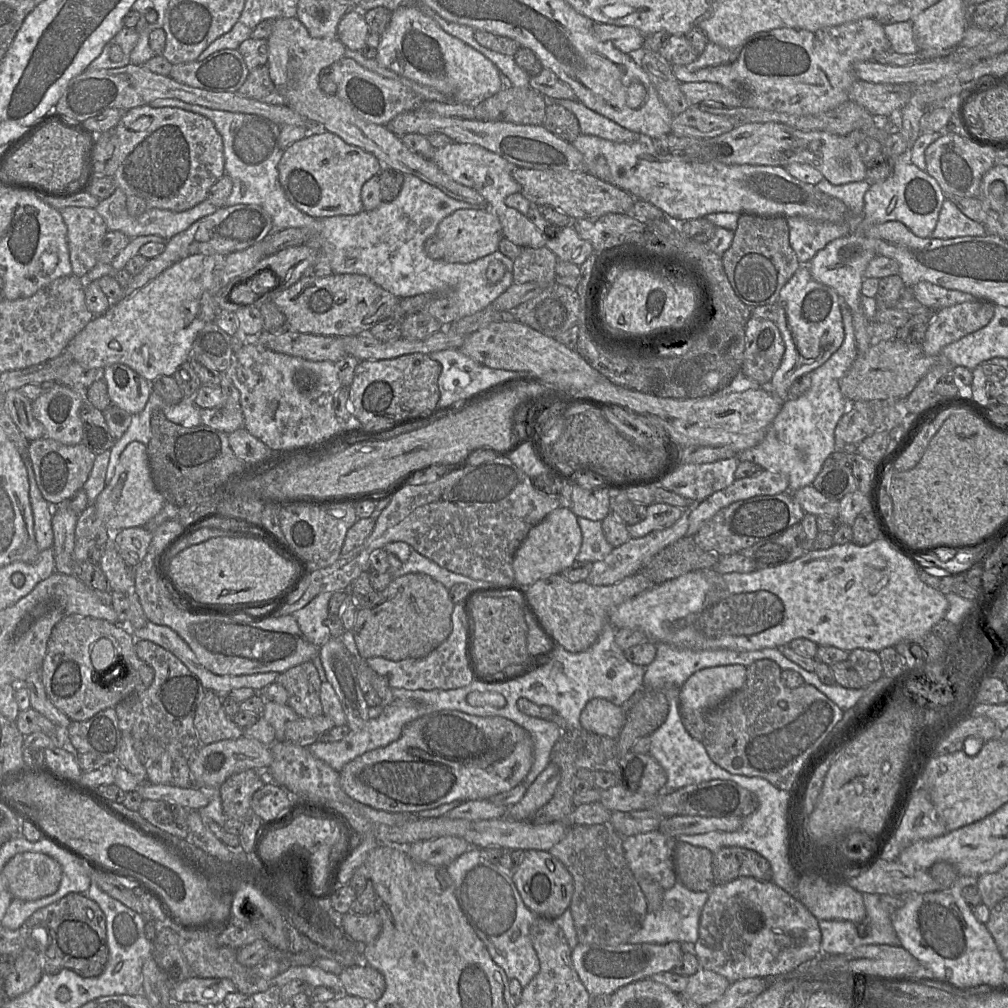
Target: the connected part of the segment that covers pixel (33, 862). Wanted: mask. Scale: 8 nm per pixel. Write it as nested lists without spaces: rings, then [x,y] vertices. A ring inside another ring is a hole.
[[[23,852],[6,863],[3,877],[14,899],[34,901],[53,895],[58,890],[62,868],[45,854]]]

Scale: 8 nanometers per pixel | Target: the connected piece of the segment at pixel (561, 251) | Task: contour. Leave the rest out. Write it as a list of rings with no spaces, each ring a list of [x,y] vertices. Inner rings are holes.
[[[573,225],[562,227],[555,237],[548,238],[546,247],[557,256],[558,260],[578,266],[594,253],[592,244],[581,239]]]

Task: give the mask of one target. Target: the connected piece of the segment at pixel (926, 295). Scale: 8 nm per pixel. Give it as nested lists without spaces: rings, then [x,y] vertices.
[[[927,281],[916,283],[912,286],[912,290],[916,299],[921,304],[933,311],[938,311],[959,303],[977,300],[977,298],[970,293],[947,289]]]

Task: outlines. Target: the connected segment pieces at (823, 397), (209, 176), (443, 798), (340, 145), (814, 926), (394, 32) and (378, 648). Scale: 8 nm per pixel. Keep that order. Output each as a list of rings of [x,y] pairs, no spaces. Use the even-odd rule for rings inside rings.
[[[840,296],[839,305],[844,327],[844,341],[842,345],[823,365],[811,372],[811,387],[806,393],[797,399],[788,399],[783,403],[780,412],[768,427],[764,439],[752,448],[737,452],[736,458],[738,462],[754,462],[764,470],[786,475],[789,481],[788,491],[791,493],[804,486],[813,484],[813,481],[822,469],[824,461],[835,451],[835,428],[849,406],[848,400],[841,392],[839,380],[847,373],[856,359],[857,348],[853,317],[850,308]]]
[[[149,105],[136,107],[125,111],[117,126],[113,129],[113,144],[116,150],[117,168],[113,179],[116,187],[120,188],[126,196],[138,196],[145,200],[148,208],[157,208],[163,210],[170,210],[173,212],[182,212],[193,208],[199,203],[207,199],[210,188],[225,174],[224,168],[224,148],[221,135],[215,128],[215,125],[208,118],[175,107],[153,108]],[[148,117],[150,119],[149,126],[142,131],[134,131],[130,129],[132,123],[140,118]]]
[[[441,710],[408,723],[394,742],[370,750],[348,762],[339,771],[340,783],[352,799],[386,812],[419,812],[454,801],[488,800],[510,791],[524,781],[533,764],[534,744],[530,734],[500,716],[481,717],[456,710]]]
[[[325,129],[311,131],[303,139],[288,146],[278,164],[279,181],[289,201],[299,210],[314,218],[355,215],[363,210],[361,190],[365,182],[377,176],[383,165],[371,153],[346,143]]]
[[[740,877],[724,884],[715,884],[703,907],[699,938],[693,945],[693,953],[701,968],[716,972],[731,983],[745,978],[777,977],[796,969],[802,963],[821,953],[821,932],[818,920],[797,899],[772,881],[760,881],[753,877]]]
[[[416,3],[402,5],[392,11],[390,23],[381,35],[376,59],[380,65],[398,75],[434,88],[459,103],[475,103],[490,98],[507,85],[498,68],[490,60],[460,39],[446,33],[435,20],[425,15]]]
[[[408,573],[393,578],[389,585],[379,593],[379,602],[376,606],[357,611],[351,632],[359,655],[364,659],[383,657],[392,661],[426,657],[450,635],[454,605],[450,600],[448,589],[427,574]]]

